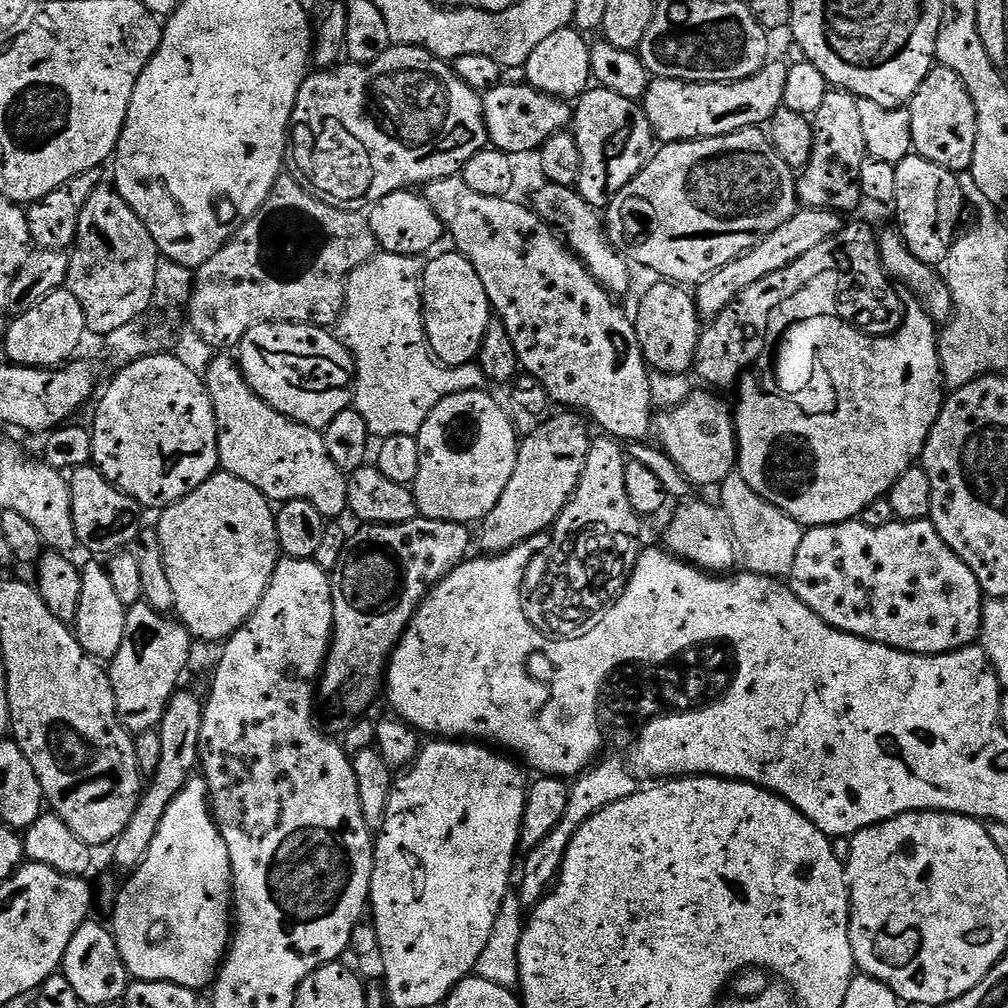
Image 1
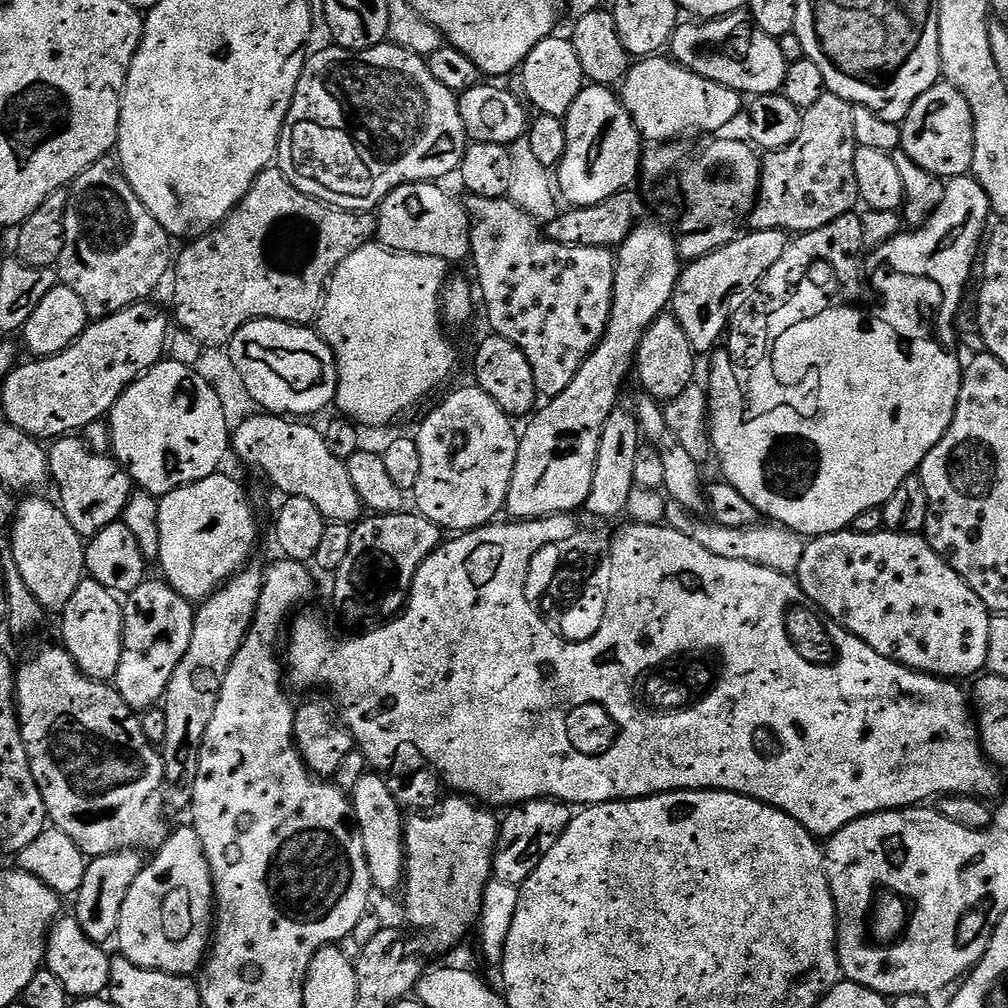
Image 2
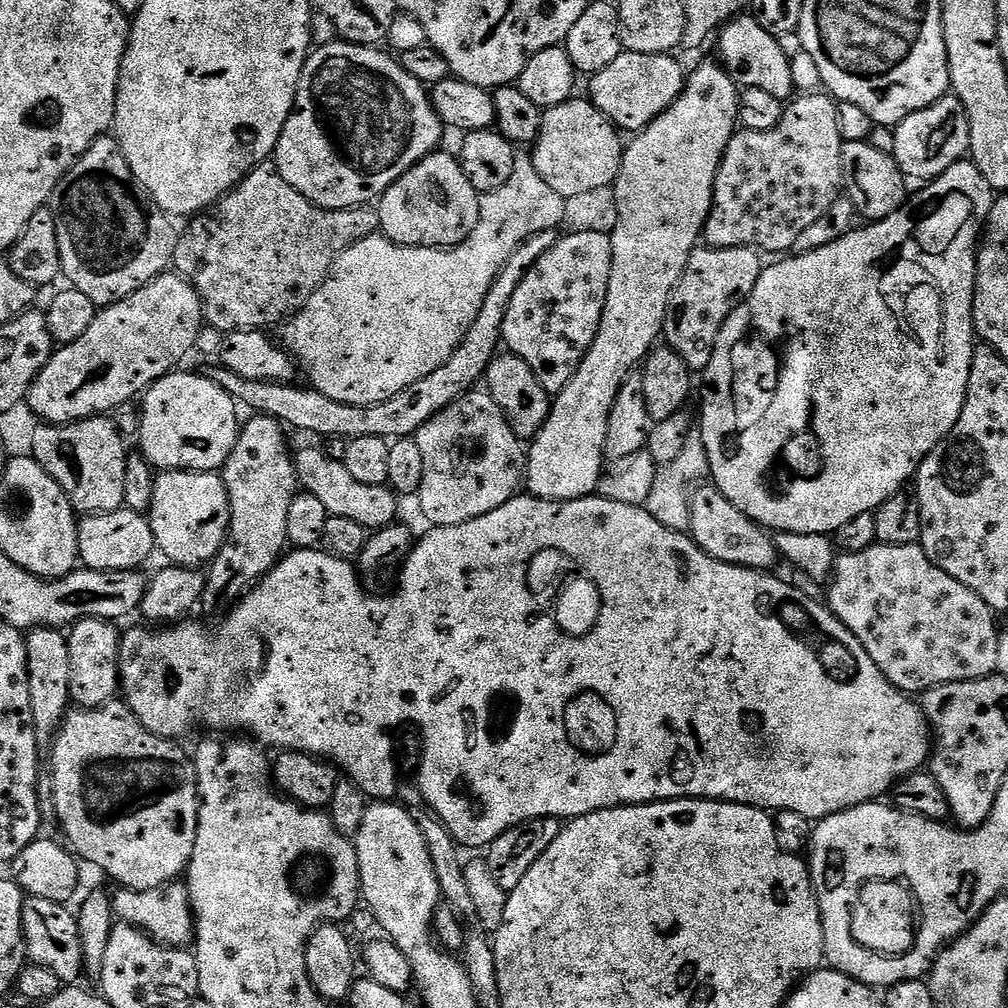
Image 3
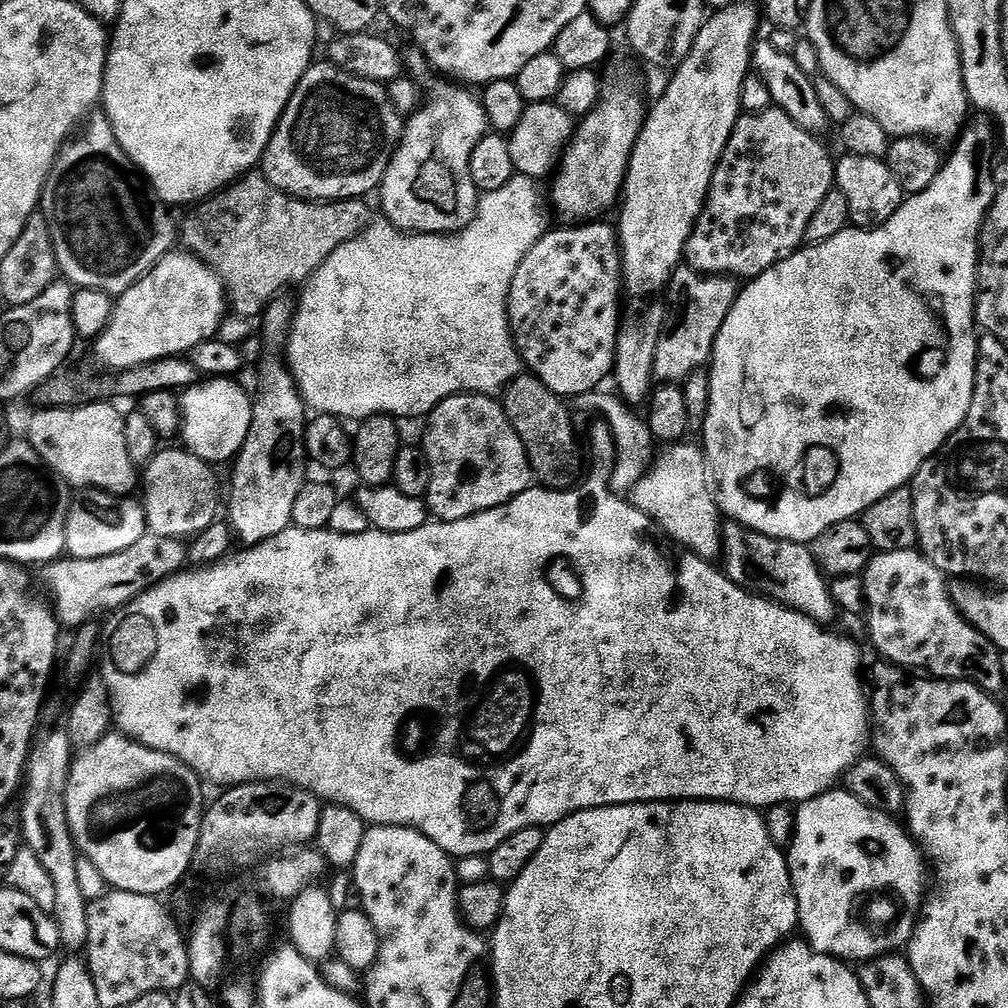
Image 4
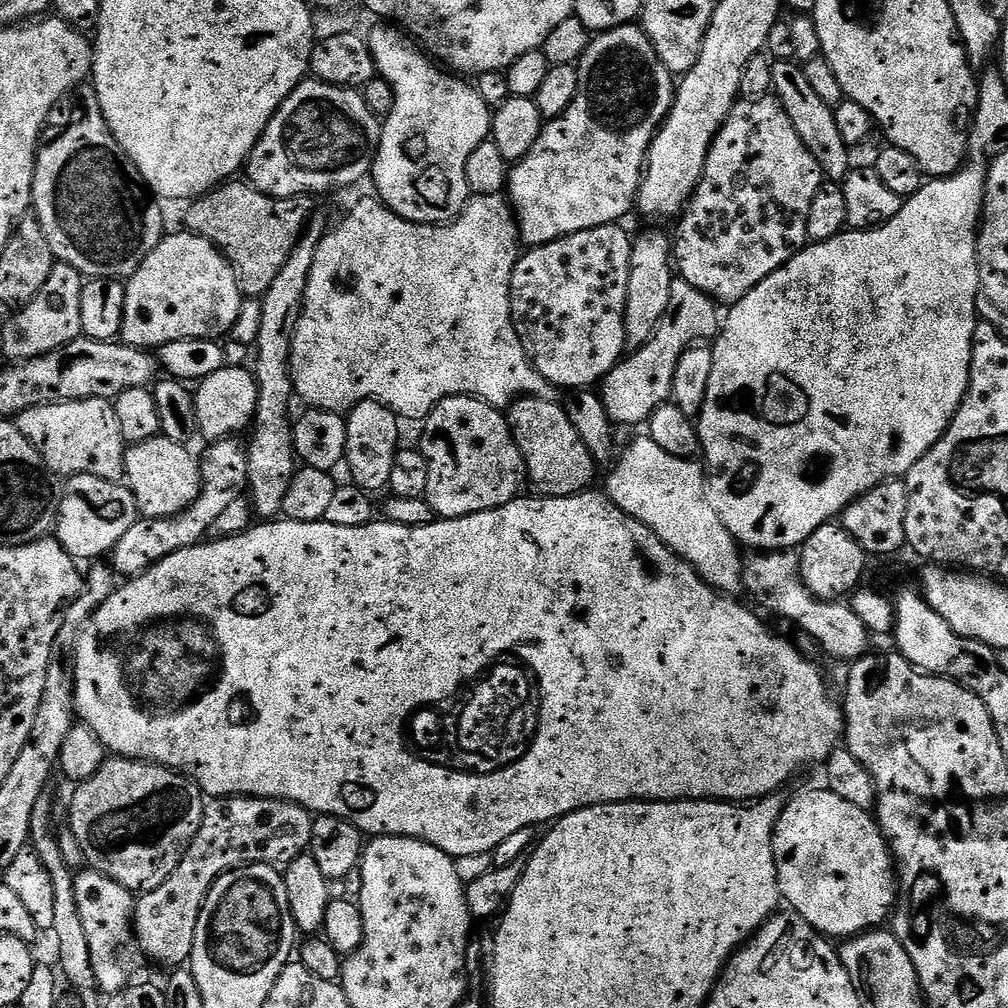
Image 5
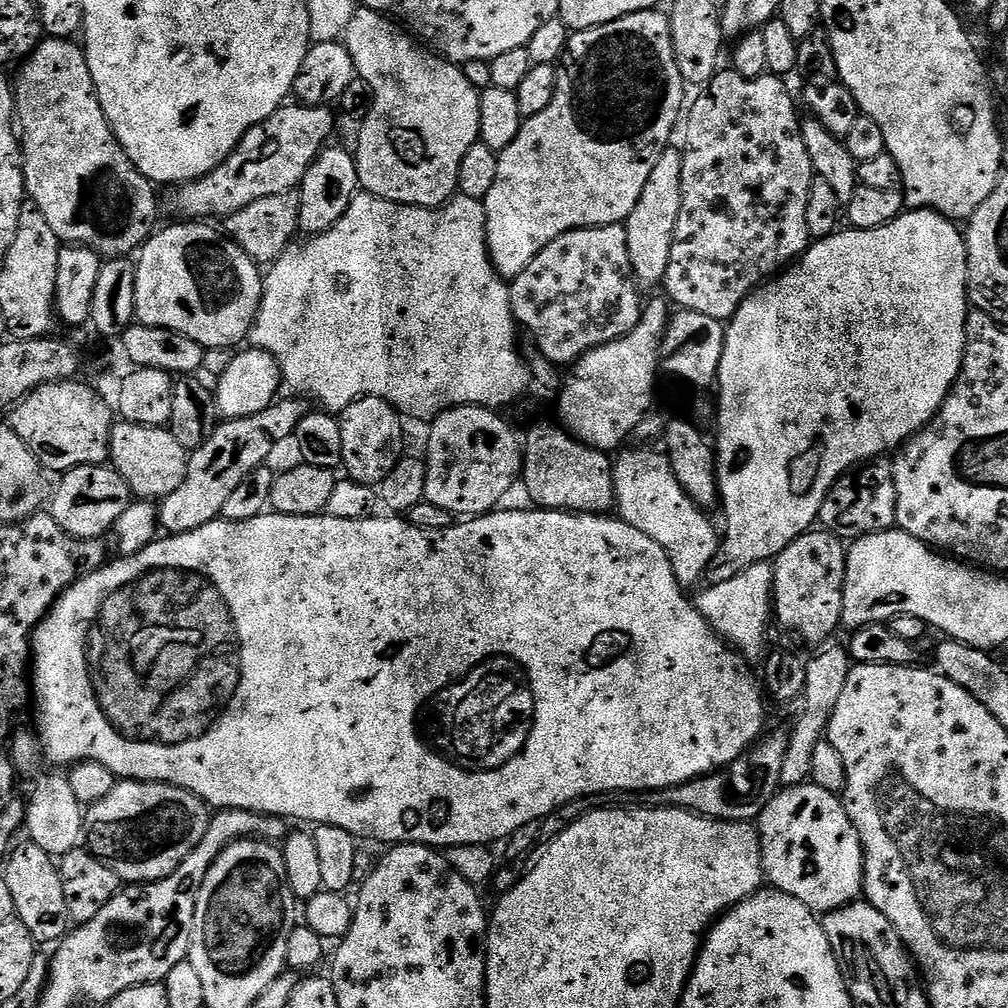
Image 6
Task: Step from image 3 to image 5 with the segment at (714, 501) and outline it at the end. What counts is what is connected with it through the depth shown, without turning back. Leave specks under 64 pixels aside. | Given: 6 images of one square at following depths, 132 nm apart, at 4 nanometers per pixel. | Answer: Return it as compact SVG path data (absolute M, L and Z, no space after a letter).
M799 551L769 552L763 559L764 572L760 568L745 567L744 588L766 611L773 612L774 615L781 616L782 619L789 620L792 624L800 624L801 630L810 639L817 640L836 660L855 662L860 657L869 655L868 640L870 641L870 633L866 626L862 624L862 618L858 618L858 614L854 614L851 603L841 602L840 600L817 600L816 595L805 586L803 578L800 577Z

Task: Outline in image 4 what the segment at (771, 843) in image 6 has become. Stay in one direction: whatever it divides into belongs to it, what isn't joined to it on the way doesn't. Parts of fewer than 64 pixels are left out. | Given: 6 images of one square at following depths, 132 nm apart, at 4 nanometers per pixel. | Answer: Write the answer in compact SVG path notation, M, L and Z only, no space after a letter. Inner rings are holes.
M833 790L807 800L795 812L796 833L792 836L792 845L786 848L786 855L794 894L800 907L799 927L802 932L804 928L803 939L815 952L845 962L867 962L907 949L922 908L920 895L924 892L925 860L920 845L912 839L907 827L897 817L887 816L882 810L866 806L866 802L847 790ZM879 892L888 905L884 912L877 914L876 920L868 920L868 912L860 899L863 896L876 896Z

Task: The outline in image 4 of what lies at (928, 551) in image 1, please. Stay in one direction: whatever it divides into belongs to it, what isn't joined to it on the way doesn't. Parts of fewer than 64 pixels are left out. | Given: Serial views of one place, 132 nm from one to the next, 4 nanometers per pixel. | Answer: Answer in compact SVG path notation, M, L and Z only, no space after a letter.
M913 550L911 552L881 552L873 555L869 560L867 568L862 573L862 608L865 614L864 620L868 623L868 640L876 647L878 655L884 659L889 665L895 666L901 670L909 670L908 668L917 668L917 673L927 674L929 677L937 680L965 680L971 684L976 684L984 692L989 694L1000 694L1004 688L1004 664L1000 661L1002 652L996 648L982 633L975 628L962 616L956 608L955 603L949 596L949 585L946 583L946 577L943 572L939 572L936 567L931 564L919 551Z

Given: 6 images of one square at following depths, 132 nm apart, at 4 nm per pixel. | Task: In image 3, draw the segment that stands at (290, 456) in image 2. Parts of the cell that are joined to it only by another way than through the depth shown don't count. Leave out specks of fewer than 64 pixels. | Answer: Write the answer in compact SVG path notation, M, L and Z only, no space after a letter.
M319 447L304 448L294 456L296 462L296 479L299 487L303 491L314 494L314 498L322 501L322 506L326 506L329 516L338 518L354 518L363 528L375 530L385 528L387 524L397 523L396 500L397 493L391 488L379 484L378 486L366 486L358 482L358 478L350 475L350 470L346 470L343 462L331 460L324 450Z

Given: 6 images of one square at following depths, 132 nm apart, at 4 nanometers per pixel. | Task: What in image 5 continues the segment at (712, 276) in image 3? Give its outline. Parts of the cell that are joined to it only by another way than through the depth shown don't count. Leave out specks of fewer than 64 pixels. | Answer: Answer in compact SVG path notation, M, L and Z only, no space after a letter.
M673 279L668 314L656 327L655 334L642 347L625 355L602 381L602 399L606 414L613 425L643 425L651 420L654 410L671 401L678 358L682 358L684 351L693 344L711 341L717 335L722 316L716 311L716 301L702 294L702 290L694 290L694 286L690 286L690 282L685 280Z

